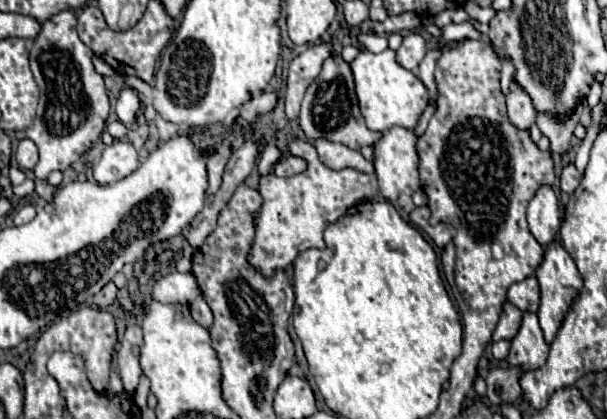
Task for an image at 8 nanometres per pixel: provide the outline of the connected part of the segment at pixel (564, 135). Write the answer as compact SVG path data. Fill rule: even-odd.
M582 106L572 114L568 116L566 120L558 122L558 120L552 120L550 116L546 114L538 114L538 128L542 130L542 134L550 140L550 150L558 156L564 156L570 148L570 138L572 138L572 130L578 122L578 116L580 116L580 110Z

